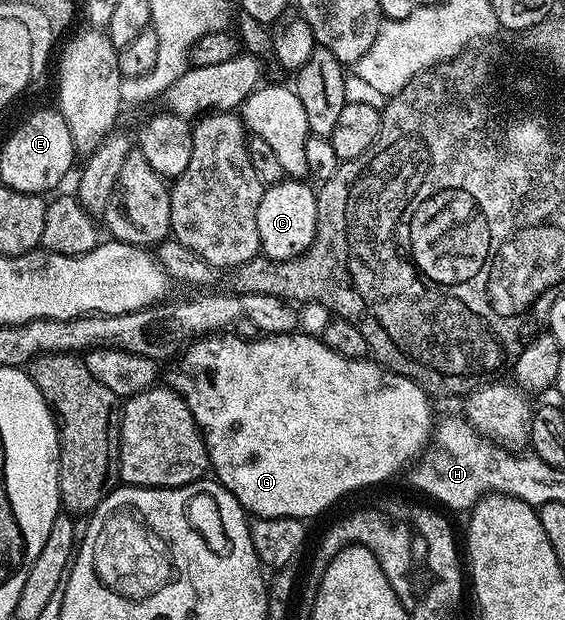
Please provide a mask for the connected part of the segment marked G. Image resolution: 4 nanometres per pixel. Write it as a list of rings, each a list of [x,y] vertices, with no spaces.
[[[293,331],[261,335],[254,341],[247,341],[235,335],[209,335],[189,345],[183,354],[183,361],[184,373],[188,378],[178,385],[178,389],[184,402],[192,409],[194,419],[204,435],[211,472],[215,480],[235,495],[245,511],[256,517],[316,517],[319,513],[326,512],[335,501],[342,500],[347,493],[364,489],[367,485],[380,485],[383,481],[390,480],[399,469],[407,470],[429,448],[434,437],[432,405],[428,402],[431,400],[417,381],[386,369],[372,359],[346,359],[330,351],[330,347],[326,347],[319,336]]]

